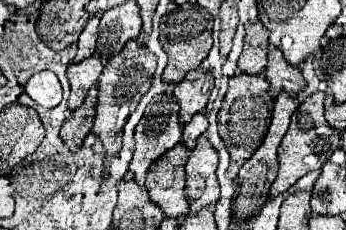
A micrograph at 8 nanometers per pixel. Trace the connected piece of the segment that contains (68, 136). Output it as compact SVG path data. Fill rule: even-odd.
M94 85L90 89L88 97L84 99L84 103L80 107L76 107L70 113L70 117L64 121L60 135L72 151L78 151L82 147L84 137L90 133L92 123L94 123L94 115L96 115L96 103L98 103L98 87Z

